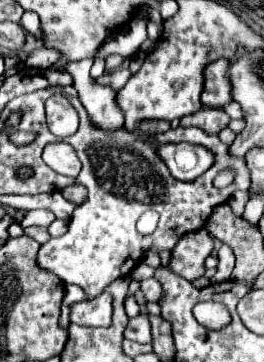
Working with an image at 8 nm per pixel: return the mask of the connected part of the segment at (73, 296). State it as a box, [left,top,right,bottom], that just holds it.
[60,286,86,328]

